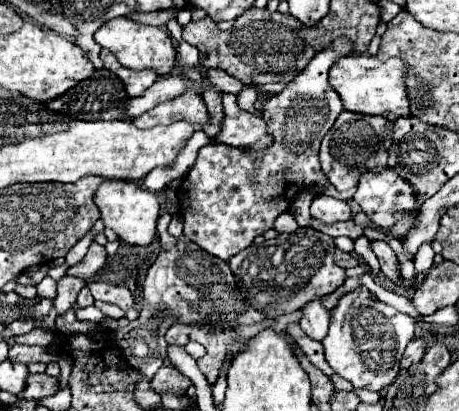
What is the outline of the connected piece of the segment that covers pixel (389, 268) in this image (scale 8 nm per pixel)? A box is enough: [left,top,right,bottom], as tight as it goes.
[371,240,403,284]

